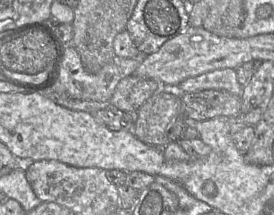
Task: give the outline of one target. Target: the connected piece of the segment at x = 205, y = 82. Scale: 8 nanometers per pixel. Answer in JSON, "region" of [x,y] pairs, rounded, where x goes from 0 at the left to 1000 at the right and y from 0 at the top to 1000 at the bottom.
{"region":[[[861,321],[781,326],[664,377],[646,405],[650,433],[734,428],[745,419],[818,419],[876,447],[887,400],[865,372]]]}

